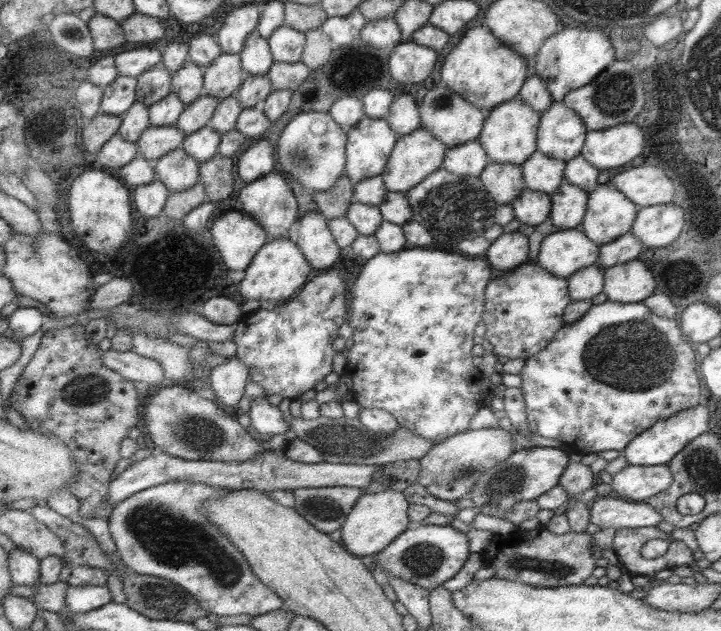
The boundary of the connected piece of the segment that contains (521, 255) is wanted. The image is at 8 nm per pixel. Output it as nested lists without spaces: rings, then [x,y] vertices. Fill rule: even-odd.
[[[506,232],[491,241],[484,258],[494,269],[495,273],[516,270],[529,263],[528,237],[520,232]]]

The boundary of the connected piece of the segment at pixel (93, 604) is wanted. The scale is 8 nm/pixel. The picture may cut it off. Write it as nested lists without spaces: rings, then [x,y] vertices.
[[[108,585],[68,587],[67,610],[73,613],[87,613],[112,601],[112,594]]]

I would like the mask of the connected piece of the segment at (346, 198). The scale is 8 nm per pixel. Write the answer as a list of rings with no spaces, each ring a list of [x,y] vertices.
[[[340,175],[334,186],[322,192],[313,194],[313,200],[318,205],[318,212],[328,220],[345,216],[354,203],[354,183],[348,175]]]

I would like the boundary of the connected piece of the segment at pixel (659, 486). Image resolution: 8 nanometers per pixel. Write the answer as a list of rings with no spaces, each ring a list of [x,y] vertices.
[[[629,464],[614,474],[610,495],[632,501],[646,501],[672,484],[667,464],[638,466]]]

